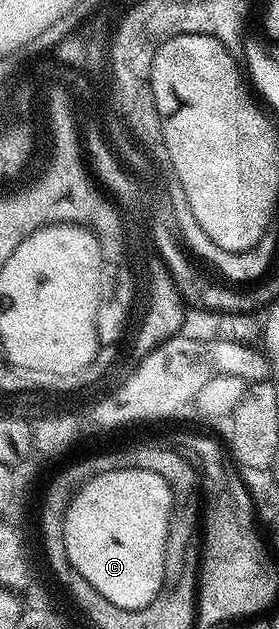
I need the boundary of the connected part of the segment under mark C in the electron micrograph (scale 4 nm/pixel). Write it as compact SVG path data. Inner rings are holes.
M120 470L106 472L102 476L94 476L94 480L86 483L72 497L72 503L66 512L66 520L64 521L64 547L66 548L68 563L92 587L101 590L102 595L106 596L106 600L110 600L110 604L118 604L118 608L126 608L127 610L146 608L146 604L150 604L155 596L157 596L159 589L162 588L161 559L164 557L164 549L166 548L166 536L170 533L168 521L170 520L171 510L172 492L167 486L166 480L162 480L162 476L158 476L154 472L150 472L149 470Z

